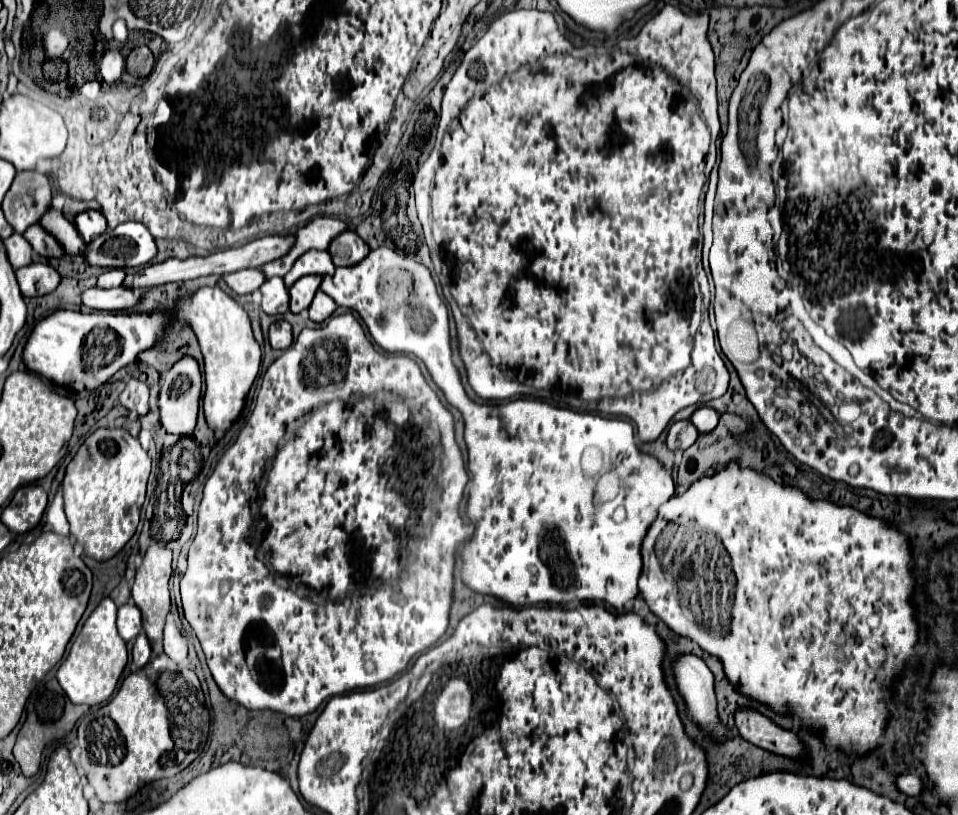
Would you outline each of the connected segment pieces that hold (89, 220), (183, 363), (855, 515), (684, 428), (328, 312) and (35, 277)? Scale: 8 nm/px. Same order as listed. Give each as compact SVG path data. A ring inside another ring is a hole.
M88 210L88 212L82 212L74 218L76 222L76 228L80 230L82 238L88 242L88 240L94 240L94 236L100 236L102 232L106 232L108 224L106 224L106 218L96 212L96 210Z
M184 356L166 374L166 382L162 382L162 392L158 398L160 422L166 432L178 436L192 434L200 408L200 392L202 374L198 362Z
M730 462L720 472L696 480L684 496L674 496L662 508L662 514L658 514L658 520L644 538L642 558L644 568L638 586L650 612L672 632L690 638L704 652L716 656L736 692L768 706L776 714L798 718L802 728L822 734L830 750L866 756L880 746L894 718L890 684L902 674L918 641L918 622L912 616L914 606L910 602L916 588L912 544L892 522L868 516L852 506L810 500L794 486L782 486L770 480L770 476L762 476L762 472ZM678 518L696 522L724 542L738 580L732 622L730 606L726 616L724 606L680 606L680 590L676 596L676 586L666 578L654 552L658 534Z
M678 420L670 426L666 444L670 450L686 450L696 442L698 434L700 432L694 428L694 424L690 420Z
M318 290L310 304L310 320L316 324L322 324L324 320L328 320L332 316L334 310L336 310L336 302L328 294Z
M28 264L14 274L22 296L44 296L60 284L60 274L48 264Z

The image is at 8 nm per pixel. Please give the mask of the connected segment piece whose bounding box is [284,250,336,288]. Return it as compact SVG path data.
M310 250L306 254L302 254L292 270L284 276L284 282L286 282L286 288L290 288L298 278L302 276L308 276L308 274L320 274L320 276L326 276L326 274L334 274L336 266L330 258L328 252L320 252L320 250Z

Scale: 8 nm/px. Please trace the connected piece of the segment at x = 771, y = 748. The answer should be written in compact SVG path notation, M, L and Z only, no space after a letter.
M738 710L736 728L744 740L748 740L768 752L774 752L774 754L786 756L786 758L806 756L806 746L796 738L794 732L782 730L770 718L762 716L754 710Z

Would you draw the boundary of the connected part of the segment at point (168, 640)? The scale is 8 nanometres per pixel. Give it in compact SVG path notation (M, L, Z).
M168 622L166 628L164 628L164 652L174 662L180 662L180 660L184 660L188 656L186 638L180 634L176 624L172 624L172 622Z

